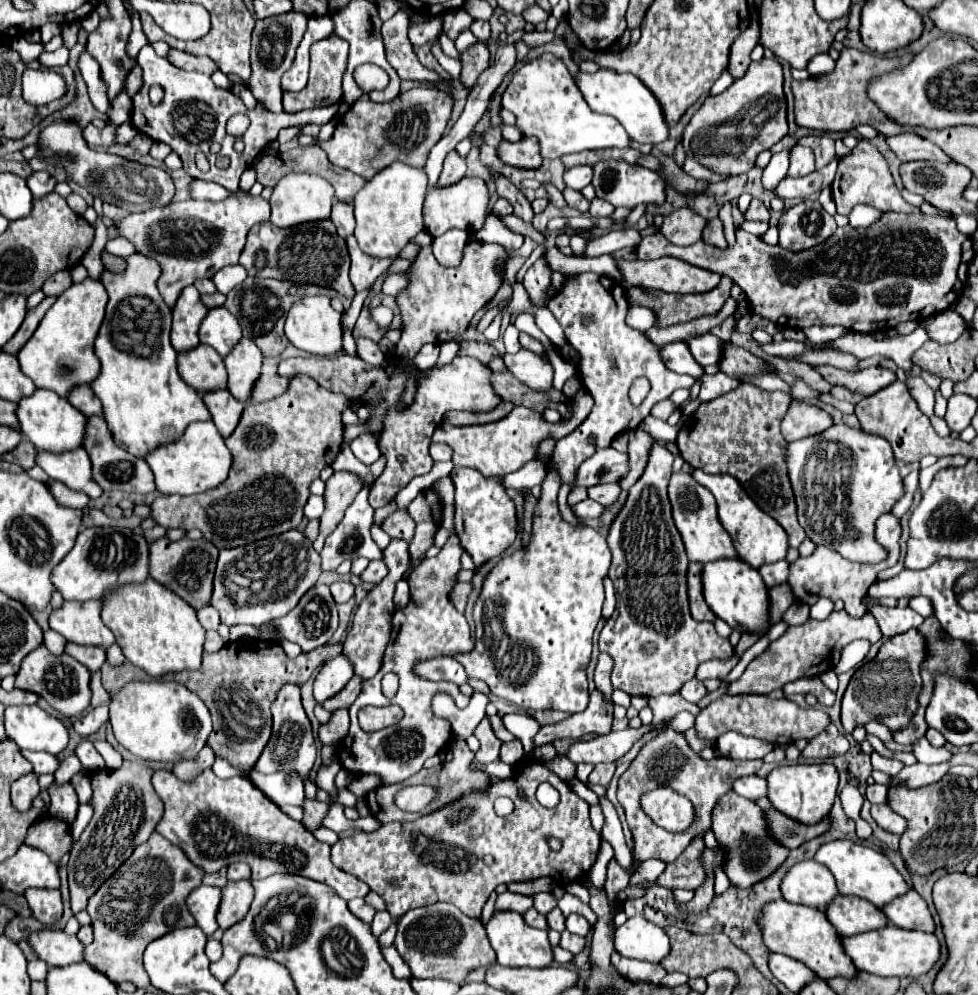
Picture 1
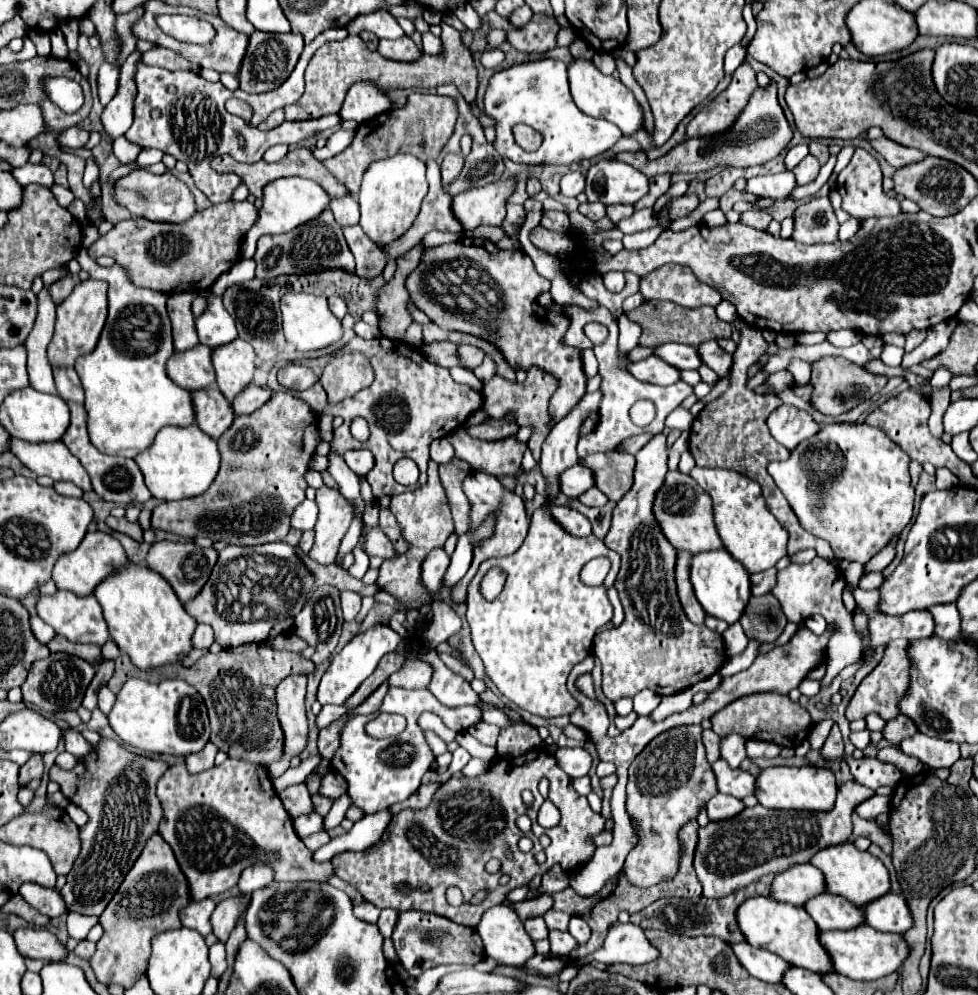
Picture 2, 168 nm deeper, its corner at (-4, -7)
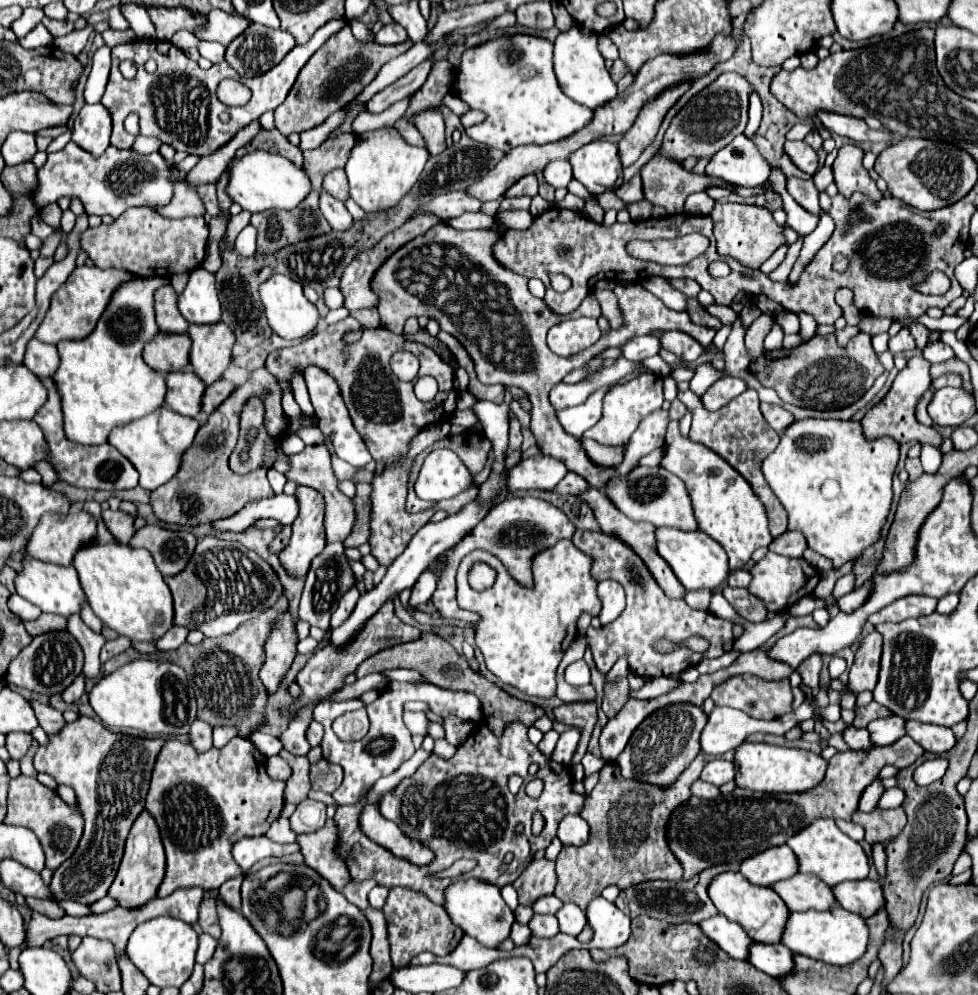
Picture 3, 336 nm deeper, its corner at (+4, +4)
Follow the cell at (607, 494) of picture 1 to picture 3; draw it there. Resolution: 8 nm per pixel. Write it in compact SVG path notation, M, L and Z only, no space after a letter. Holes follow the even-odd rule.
M568 472L568 474L564 476L564 480L554 488L554 492L556 492L556 494L562 494L562 496L568 496L568 494L578 496L578 494L588 492L588 482L586 482L584 478L580 478L580 474Z

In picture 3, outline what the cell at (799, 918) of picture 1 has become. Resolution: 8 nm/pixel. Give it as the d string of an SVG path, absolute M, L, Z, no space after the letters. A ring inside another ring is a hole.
M724 872L712 880L708 894L710 894L714 906L718 908L718 912L722 916L726 916L728 920L740 924L754 942L762 942L762 944L780 944L782 942L790 910L782 902L782 898L776 892L772 892L772 888L750 884L738 872Z

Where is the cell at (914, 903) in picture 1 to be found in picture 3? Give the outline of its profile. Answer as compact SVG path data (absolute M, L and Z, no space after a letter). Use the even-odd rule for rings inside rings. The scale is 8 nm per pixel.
M870 878L860 882L840 882L840 886L834 886L832 892L836 894L840 906L862 918L874 916L886 904L880 882Z

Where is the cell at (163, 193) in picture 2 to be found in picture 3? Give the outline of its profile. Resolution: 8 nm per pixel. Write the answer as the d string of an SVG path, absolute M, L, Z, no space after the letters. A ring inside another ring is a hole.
M176 180L172 200L166 206L154 206L154 210L164 218L186 218L204 214L204 206L196 190L192 190L192 186L186 180Z

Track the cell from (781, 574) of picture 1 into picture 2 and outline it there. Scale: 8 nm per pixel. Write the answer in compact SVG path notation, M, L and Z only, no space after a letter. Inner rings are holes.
M766 569L756 575L750 575L750 585L752 585L752 595L764 595L770 593L772 587L776 585L776 569Z

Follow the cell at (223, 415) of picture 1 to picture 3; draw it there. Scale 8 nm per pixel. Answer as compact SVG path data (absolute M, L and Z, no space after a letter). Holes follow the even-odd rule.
M170 372L164 374L168 394L166 394L166 404L182 414L196 418L202 410L202 396L206 390L206 384L194 374L194 372Z

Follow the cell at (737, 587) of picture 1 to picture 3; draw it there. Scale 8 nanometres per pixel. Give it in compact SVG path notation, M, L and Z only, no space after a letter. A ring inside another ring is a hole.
M658 528L656 530L658 550L660 556L672 566L676 578L682 582L686 590L714 590L722 582L728 580L730 566L728 566L728 554L726 550L712 540L708 534L696 530L696 532L682 532L674 528Z

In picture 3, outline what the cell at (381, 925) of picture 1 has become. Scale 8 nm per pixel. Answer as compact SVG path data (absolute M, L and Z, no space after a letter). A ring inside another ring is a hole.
M376 886L372 892L370 892L370 906L374 910L382 910L384 902L386 902L386 896L388 896L388 888L382 888L382 886Z

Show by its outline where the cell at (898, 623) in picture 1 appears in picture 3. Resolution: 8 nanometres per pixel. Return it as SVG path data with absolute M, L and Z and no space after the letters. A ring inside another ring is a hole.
M908 596L908 598L900 598L896 602L892 602L890 606L886 606L884 610L880 610L878 614L872 614L868 618L868 622L872 624L884 624L884 622L902 622L906 618L918 618L918 616L928 616L934 612L936 608L936 598L928 598L928 596Z

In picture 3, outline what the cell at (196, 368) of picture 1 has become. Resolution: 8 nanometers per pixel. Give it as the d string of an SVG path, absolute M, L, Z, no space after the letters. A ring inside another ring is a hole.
M160 332L144 348L144 360L152 370L162 374L182 372L190 364L192 340L188 334L164 334Z

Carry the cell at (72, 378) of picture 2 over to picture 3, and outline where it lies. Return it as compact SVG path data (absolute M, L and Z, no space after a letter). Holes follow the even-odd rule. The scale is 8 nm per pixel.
M36 338L28 342L28 350L24 356L24 366L30 368L36 376L54 376L60 366L58 348L52 344L42 344Z

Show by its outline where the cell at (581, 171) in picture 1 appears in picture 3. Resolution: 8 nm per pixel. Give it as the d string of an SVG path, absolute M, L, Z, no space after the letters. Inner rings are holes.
M556 160L550 162L544 168L544 180L554 186L554 188L566 188L568 182L572 180L572 166L568 160Z

